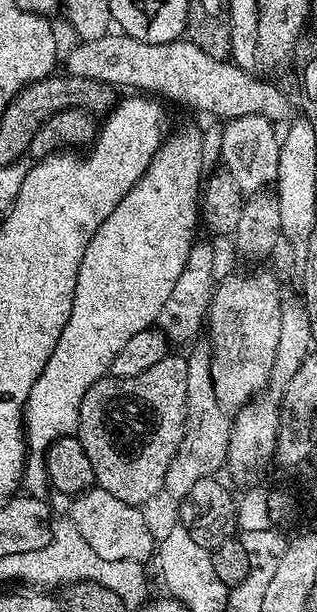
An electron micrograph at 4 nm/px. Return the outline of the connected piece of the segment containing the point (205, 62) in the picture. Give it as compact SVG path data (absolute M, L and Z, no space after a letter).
M109 32L102 38L94 41L79 41L74 47L67 60L65 68L67 73L76 77L97 79L115 87L136 86L146 84L150 80L150 86L157 95L164 95L180 104L192 108L200 108L202 111L216 117L219 120L237 118L245 113L263 114L274 113L280 108L280 92L272 84L264 85L262 81L256 80L253 73L246 72L242 76L240 84L239 66L225 59L220 60L217 55L194 45L187 38L179 38L166 44L147 44L146 41L136 40L128 32Z

